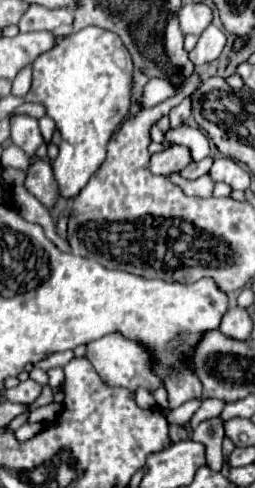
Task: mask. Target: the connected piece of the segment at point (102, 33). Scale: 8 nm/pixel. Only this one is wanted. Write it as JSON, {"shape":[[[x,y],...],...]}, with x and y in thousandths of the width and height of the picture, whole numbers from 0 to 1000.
{"shape":[[[329,57],[243,78],[196,107],[149,115],[125,139],[133,164],[94,205],[165,213],[180,238],[220,250],[243,295],[227,324],[204,332],[204,348],[235,398],[290,406],[392,344],[431,283],[510,238],[525,168],[518,115],[463,70],[408,57]]]}

